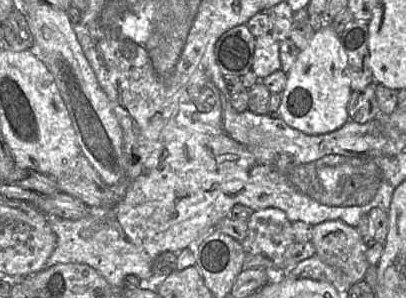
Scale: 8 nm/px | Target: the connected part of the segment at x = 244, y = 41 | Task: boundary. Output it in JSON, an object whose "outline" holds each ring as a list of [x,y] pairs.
{"outline":[[[246,25],[223,33],[215,44],[215,61],[223,76],[242,76],[251,70],[255,37]]]}

